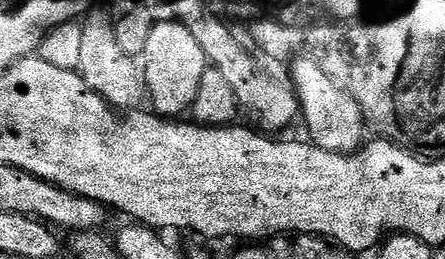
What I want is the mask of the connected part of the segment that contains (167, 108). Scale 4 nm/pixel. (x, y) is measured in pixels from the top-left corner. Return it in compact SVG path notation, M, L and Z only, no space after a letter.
M157 21L150 29L146 49L142 56L142 74L151 110L161 117L180 117L191 112L194 97L198 97L198 85L210 70L206 53L202 53L198 40L183 23Z

